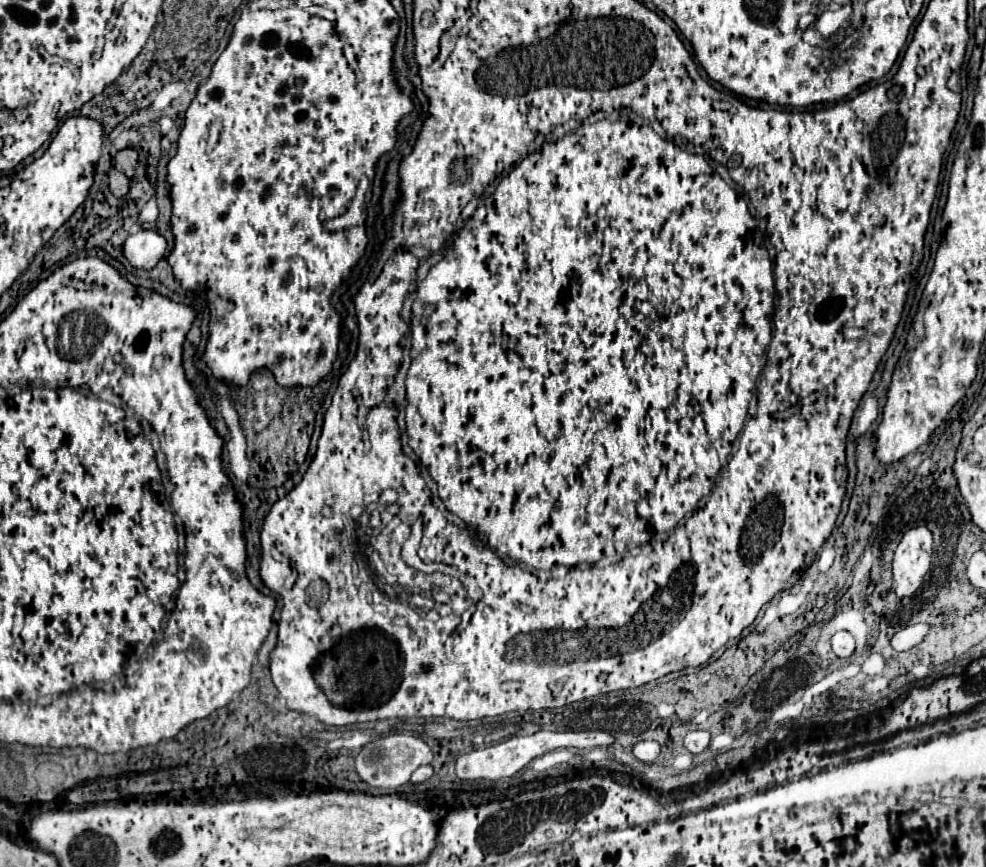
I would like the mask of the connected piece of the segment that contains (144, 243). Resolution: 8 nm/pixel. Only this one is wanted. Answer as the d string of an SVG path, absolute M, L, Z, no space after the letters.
M137 231L123 243L123 255L135 269L153 269L165 255L167 243L155 231Z

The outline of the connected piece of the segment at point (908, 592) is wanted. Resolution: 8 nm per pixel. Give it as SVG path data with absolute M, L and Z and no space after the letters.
M915 527L909 529L895 549L893 557L893 581L897 597L913 597L921 585L923 577L931 569L933 557L933 537L929 529Z

